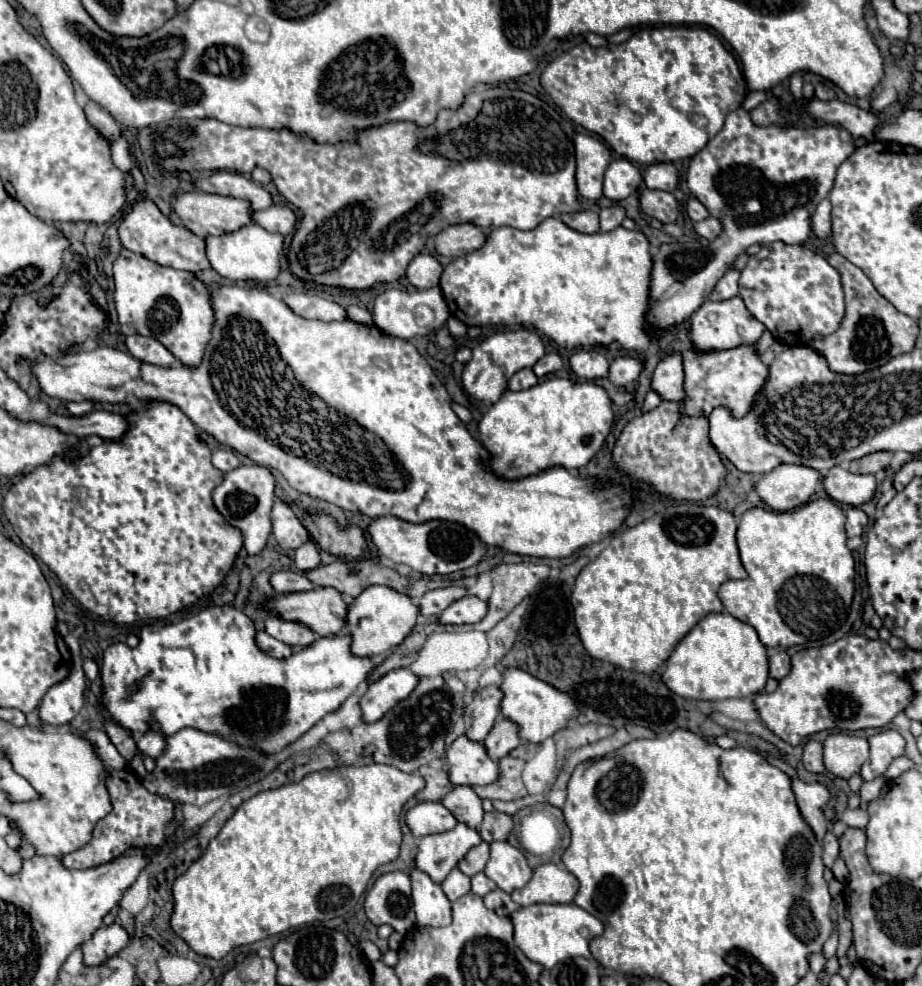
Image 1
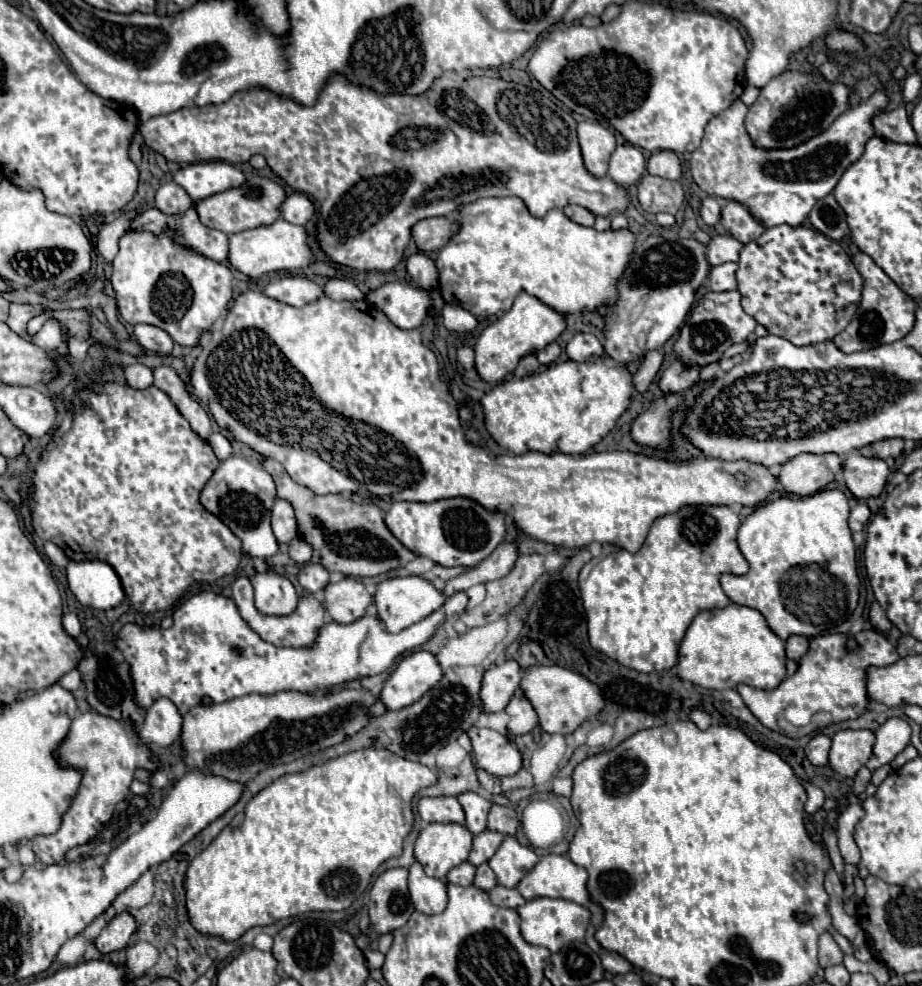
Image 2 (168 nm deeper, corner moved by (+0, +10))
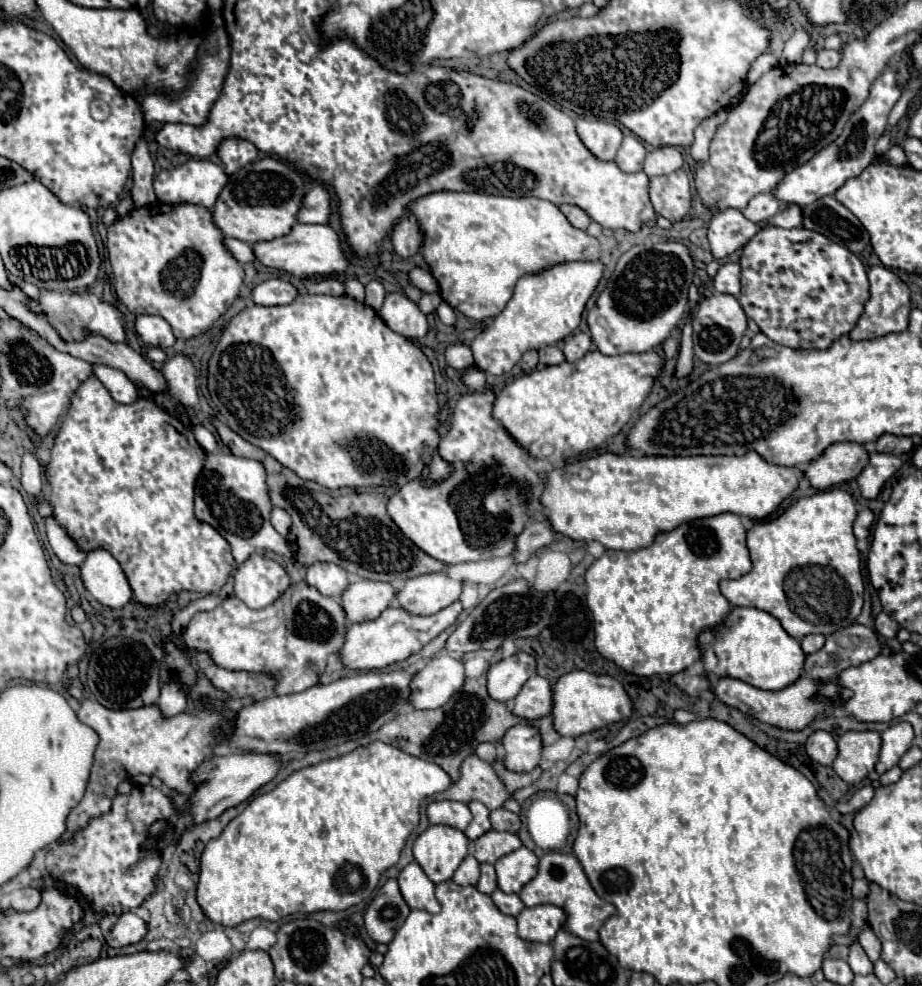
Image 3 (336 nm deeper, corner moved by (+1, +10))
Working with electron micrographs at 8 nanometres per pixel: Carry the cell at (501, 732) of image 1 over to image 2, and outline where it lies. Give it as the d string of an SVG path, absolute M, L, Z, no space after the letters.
M520 689L512 695L510 703L506 705L506 713L510 717L510 721L506 725L506 733L514 735L514 737L526 735L538 723L536 711L530 707L530 703L526 701L526 697L522 695Z

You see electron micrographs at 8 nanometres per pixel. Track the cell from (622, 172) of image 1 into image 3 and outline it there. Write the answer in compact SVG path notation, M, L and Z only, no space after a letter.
M627 135L617 151L617 157L615 157L615 163L627 171L627 173L635 173L635 171L641 171L643 169L643 161L645 161L645 147L643 143L639 141L639 137L635 135Z

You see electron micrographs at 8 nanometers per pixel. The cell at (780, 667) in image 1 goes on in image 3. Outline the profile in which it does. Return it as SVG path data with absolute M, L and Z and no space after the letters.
M807 635L801 639L801 647L805 653L815 653L825 645L825 637L823 635Z

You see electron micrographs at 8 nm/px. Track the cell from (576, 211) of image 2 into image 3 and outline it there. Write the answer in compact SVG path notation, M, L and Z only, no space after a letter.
M561 205L559 209L561 209L561 213L569 219L569 223L571 223L575 229L585 231L585 229L589 227L591 219L589 219L589 215L587 215L583 209L579 209L579 207L575 207L575 205Z

